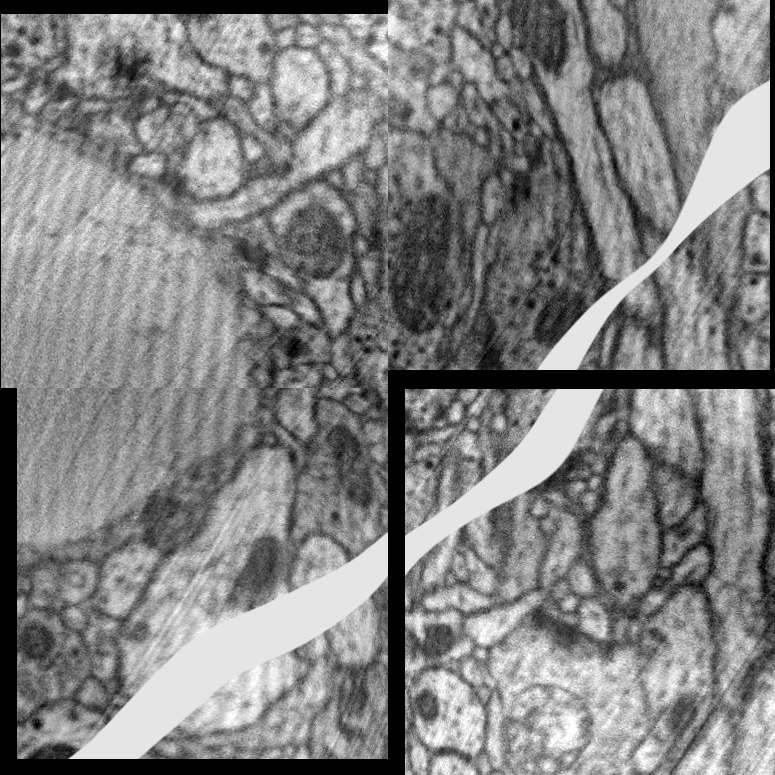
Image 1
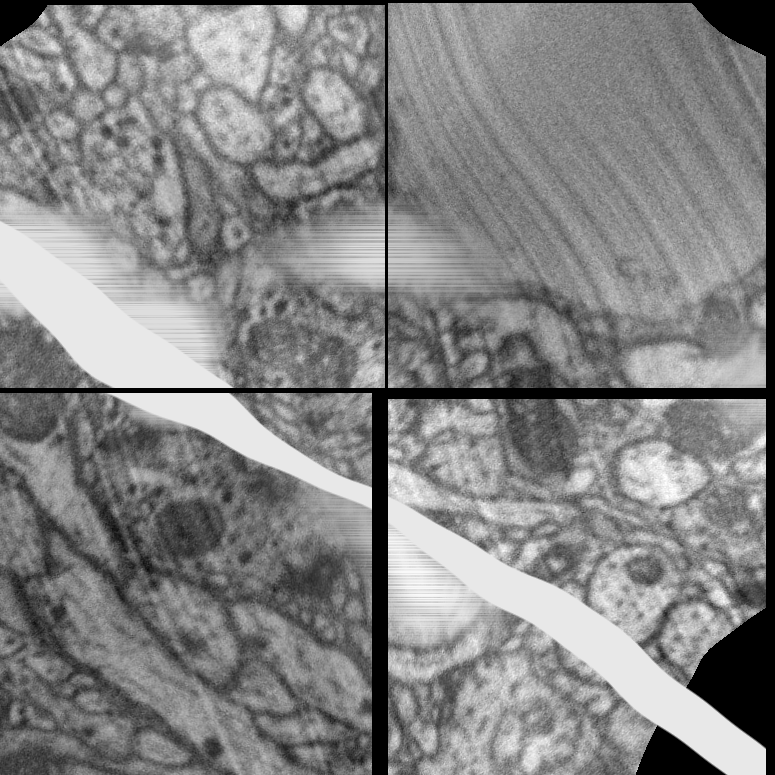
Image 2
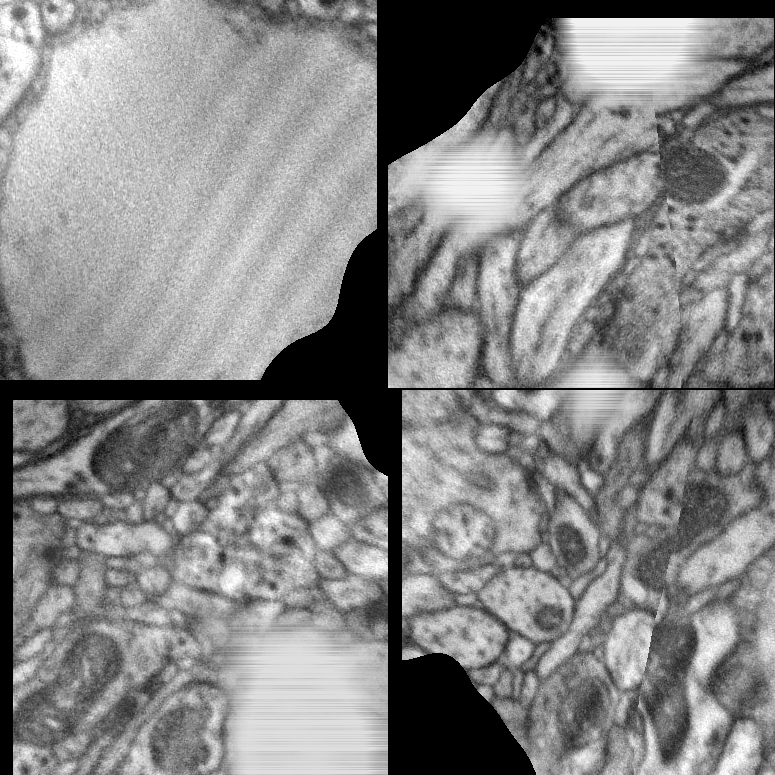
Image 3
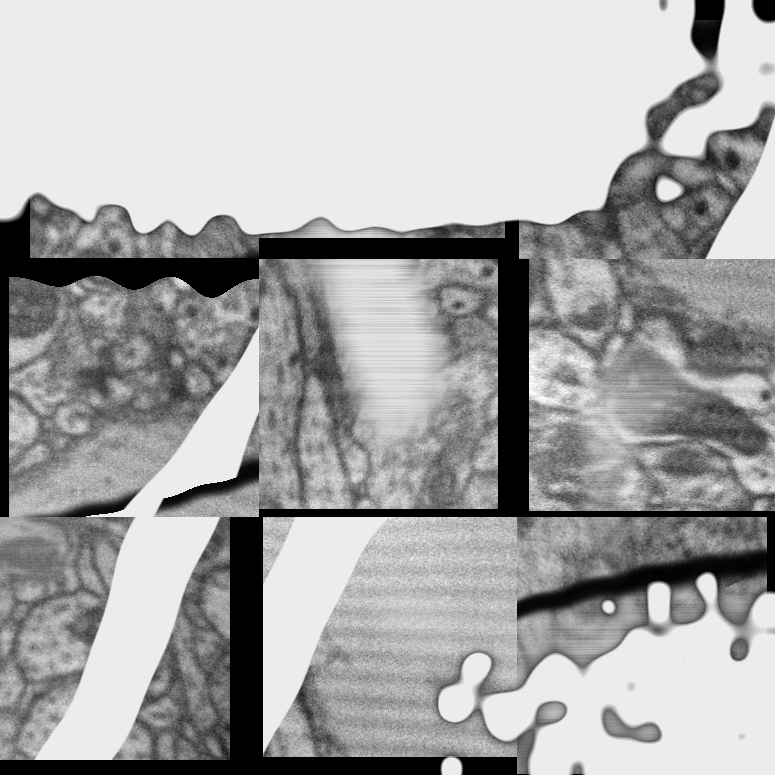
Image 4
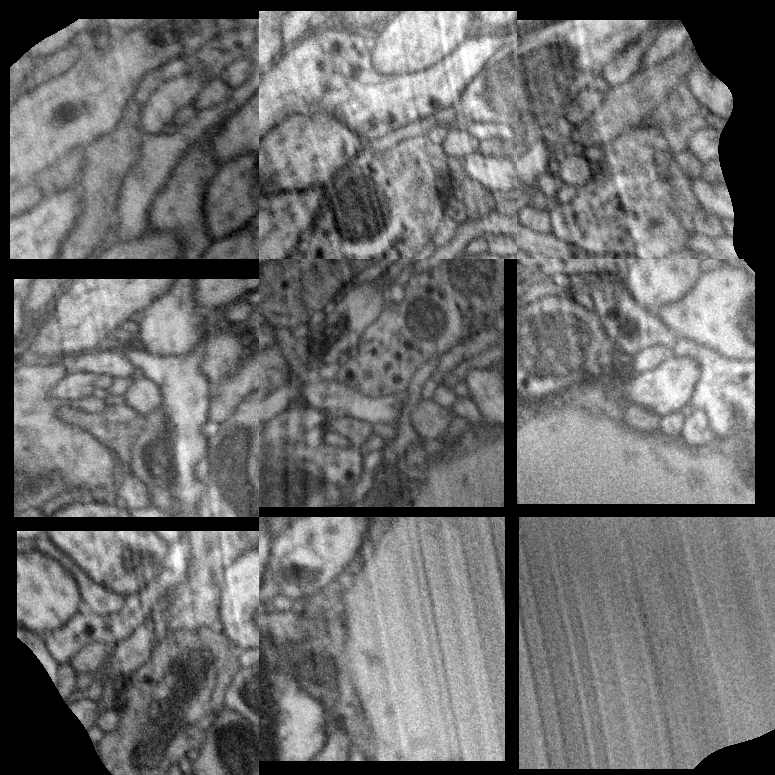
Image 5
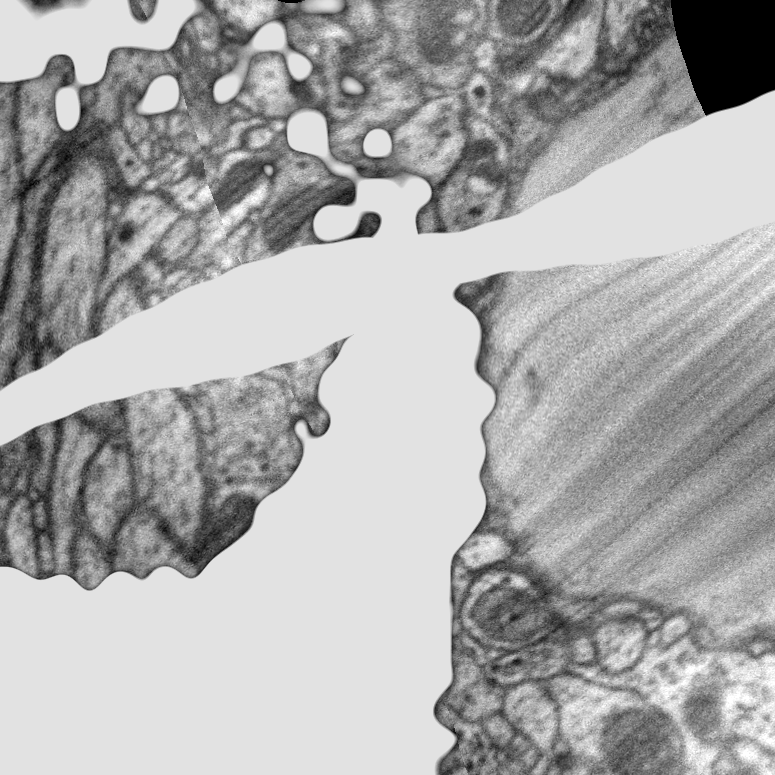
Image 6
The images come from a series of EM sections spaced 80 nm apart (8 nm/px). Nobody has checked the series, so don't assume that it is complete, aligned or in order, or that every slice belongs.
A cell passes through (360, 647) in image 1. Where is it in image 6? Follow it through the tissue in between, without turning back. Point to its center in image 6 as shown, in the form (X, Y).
(427, 148)

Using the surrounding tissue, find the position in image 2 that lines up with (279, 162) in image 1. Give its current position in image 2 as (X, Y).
(313, 162)

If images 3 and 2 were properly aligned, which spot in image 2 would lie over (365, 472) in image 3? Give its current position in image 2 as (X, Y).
(1, 87)

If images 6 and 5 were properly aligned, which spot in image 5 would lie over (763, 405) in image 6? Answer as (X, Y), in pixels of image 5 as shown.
(624, 658)

